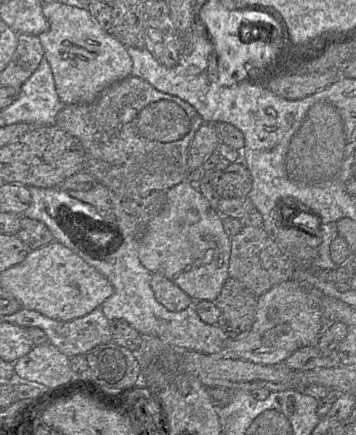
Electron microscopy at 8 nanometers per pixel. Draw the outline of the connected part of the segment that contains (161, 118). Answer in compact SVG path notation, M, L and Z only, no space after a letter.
M131 75L110 85L92 103L65 105L56 117L55 126L82 143L85 150L82 171L123 199L138 199L152 191L167 191L188 179L188 148L203 123L203 118L189 103Z

